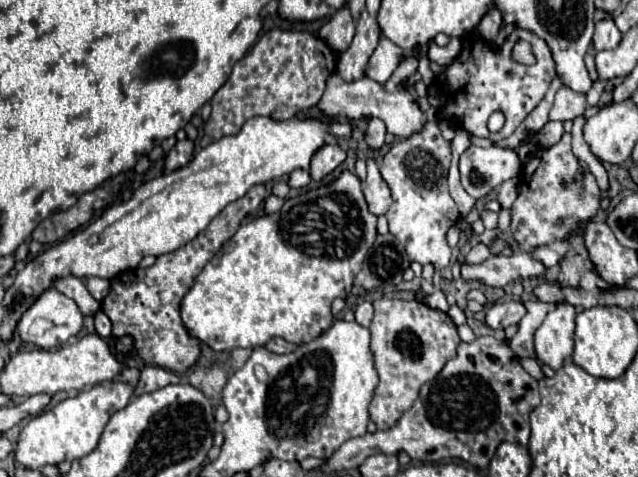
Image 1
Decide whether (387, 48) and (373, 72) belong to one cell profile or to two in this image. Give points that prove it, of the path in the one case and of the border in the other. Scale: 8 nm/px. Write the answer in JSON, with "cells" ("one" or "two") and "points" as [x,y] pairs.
{"cells":"one","points":[[385,62]]}

